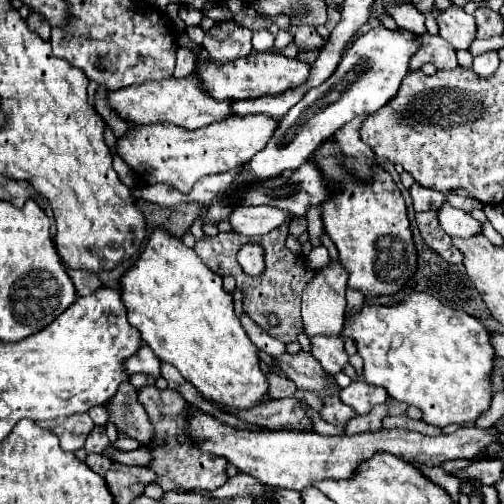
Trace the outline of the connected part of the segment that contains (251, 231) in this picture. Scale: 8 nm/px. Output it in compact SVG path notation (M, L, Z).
M238 207L234 215L230 215L230 225L240 235L266 235L272 229L280 227L286 217L290 217L288 211L276 209L276 207Z

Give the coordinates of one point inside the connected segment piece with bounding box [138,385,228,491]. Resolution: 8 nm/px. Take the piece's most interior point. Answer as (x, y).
(175, 455)

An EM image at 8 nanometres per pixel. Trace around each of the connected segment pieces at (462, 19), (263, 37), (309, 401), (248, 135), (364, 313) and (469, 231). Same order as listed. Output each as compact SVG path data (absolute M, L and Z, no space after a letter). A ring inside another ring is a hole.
M448 7L440 13L440 17L436 19L438 29L440 29L440 37L446 39L456 51L458 49L468 49L470 43L476 37L476 23L474 17L468 15L464 9L460 7Z
M254 31L252 45L254 45L254 51L256 51L256 53L268 51L268 49L272 49L272 45L274 45L274 35L272 35L270 31Z
M298 389L298 391L296 391L296 397L298 397L298 399L304 399L306 405L312 407L314 411L320 411L320 409L322 409L322 399L320 399L316 393L312 393L312 391L302 391L302 389Z
M246 115L228 117L224 121L212 123L204 129L188 131L170 123L150 123L134 125L116 141L116 153L150 185L166 183L182 193L190 193L194 183L202 175L216 175L242 167L258 151L264 149L268 139L274 135L278 119L268 119L268 115Z
M412 293L396 305L368 305L362 309L350 309L340 337L350 337L356 343L358 355L364 359L364 381L384 387L396 401L404 401L422 409L424 421L434 427L446 427L450 423L466 425L474 423L482 411L490 407L490 371L494 367L494 349L486 327L468 315L442 305L438 299L426 293Z
M442 203L440 211L438 211L438 221L440 227L450 235L450 237L472 237L476 233L480 233L480 223L476 219L472 219L466 211L454 209L448 203Z

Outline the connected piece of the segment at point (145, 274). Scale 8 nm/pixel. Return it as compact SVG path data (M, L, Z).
M156 227L150 233L140 259L122 275L120 289L130 325L140 331L140 337L150 345L154 355L174 365L182 373L182 377L200 391L202 397L226 407L248 409L258 405L260 397L268 391L268 381L262 369L258 367L256 345L248 339L246 331L242 329L240 319L234 313L232 295L226 293L222 287L222 277L210 271L202 263L202 259L198 259L194 249L186 247L166 229Z

